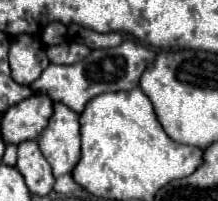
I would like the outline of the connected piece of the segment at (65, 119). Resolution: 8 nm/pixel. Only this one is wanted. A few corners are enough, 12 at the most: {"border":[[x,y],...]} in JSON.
{"border":[[55,102],[37,144],[55,178],[81,150],[77,114]]}

